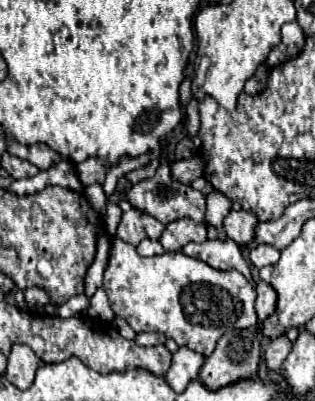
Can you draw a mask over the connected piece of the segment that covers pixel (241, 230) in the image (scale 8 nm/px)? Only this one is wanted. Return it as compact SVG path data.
M230 211L224 217L226 235L232 241L236 241L238 245L246 245L248 241L252 241L256 223L258 223L256 217L252 217L252 213L248 213L248 211Z

